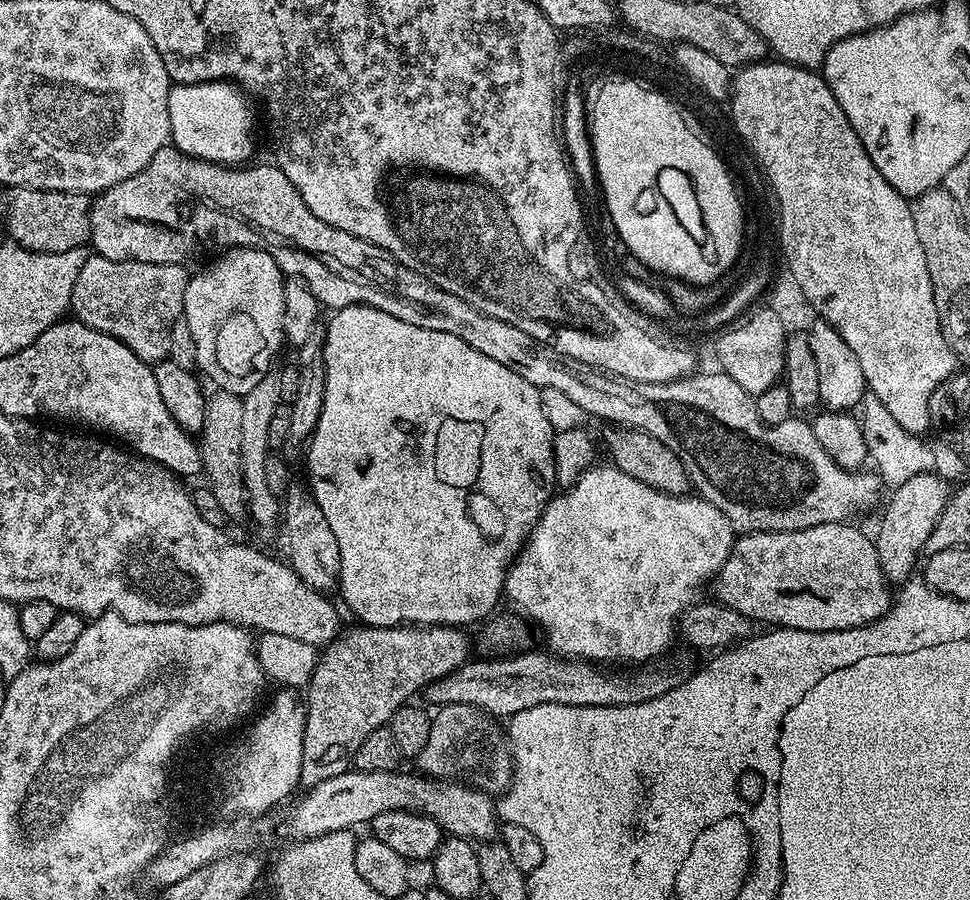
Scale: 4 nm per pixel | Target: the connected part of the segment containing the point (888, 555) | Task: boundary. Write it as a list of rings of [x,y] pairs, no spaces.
[[[919,472],[914,478],[902,482],[902,486],[891,489],[892,497],[883,505],[884,517],[880,520],[880,529],[874,532],[878,562],[882,574],[889,585],[900,586],[913,575],[912,567],[921,559],[926,538],[938,522],[942,510],[950,495],[950,487],[936,472]]]

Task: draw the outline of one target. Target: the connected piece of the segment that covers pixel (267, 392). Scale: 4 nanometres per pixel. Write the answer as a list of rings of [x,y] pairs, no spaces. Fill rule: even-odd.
[[[269,374],[242,397],[242,478],[244,479],[244,490],[246,493],[246,512],[253,516],[262,527],[268,528],[272,523],[279,521],[282,516],[281,501],[266,486],[266,458],[270,455],[268,440],[273,439],[270,430],[270,418],[274,410],[280,404],[278,398],[278,386],[275,375]]]

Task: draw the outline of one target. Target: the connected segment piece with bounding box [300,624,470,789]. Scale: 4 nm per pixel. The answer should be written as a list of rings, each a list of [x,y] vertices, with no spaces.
[[[398,624],[390,628],[355,626],[340,635],[319,653],[314,672],[306,689],[304,737],[302,738],[302,770],[300,782],[305,789],[313,788],[326,778],[349,771],[358,746],[366,742],[372,731],[385,727],[399,708],[412,696],[438,678],[468,663],[468,636],[463,627],[451,624]]]

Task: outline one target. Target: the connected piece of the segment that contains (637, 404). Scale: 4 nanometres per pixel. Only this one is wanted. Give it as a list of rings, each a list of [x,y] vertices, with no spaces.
[[[175,146],[160,148],[158,154],[154,154],[154,158],[150,158],[150,162],[142,170],[138,170],[124,182],[105,189],[91,201],[91,251],[102,258],[118,262],[129,260],[184,264],[187,256],[207,240],[213,240],[216,244],[228,244],[224,246],[260,248],[270,254],[274,262],[278,262],[285,277],[303,280],[318,304],[325,309],[369,304],[386,314],[394,314],[394,318],[402,318],[402,322],[410,322],[426,330],[442,330],[446,334],[454,334],[462,338],[462,342],[474,346],[474,350],[482,350],[486,358],[502,362],[506,370],[522,374],[522,378],[526,378],[526,382],[536,388],[562,390],[562,394],[567,394],[572,401],[578,402],[578,406],[582,406],[589,417],[597,416],[600,420],[608,420],[604,422],[609,425],[623,426],[650,434],[650,438],[658,438],[662,446],[670,446],[670,450],[678,454],[682,466],[686,466],[691,487],[703,499],[722,510],[733,529],[740,534],[793,532],[806,530],[810,526],[839,524],[851,521],[856,518],[852,516],[881,503],[882,483],[875,471],[848,472],[845,468],[838,467],[834,458],[830,458],[826,450],[822,450],[818,438],[814,438],[814,430],[807,419],[789,418],[773,425],[764,424],[756,409],[754,397],[742,390],[742,386],[738,386],[738,382],[734,382],[734,378],[724,372],[700,370],[691,376],[683,376],[680,380],[671,380],[665,384],[647,384],[613,376],[610,372],[591,368],[589,364],[572,360],[569,356],[561,356],[539,340],[530,338],[530,334],[522,334],[518,326],[510,326],[510,322],[490,318],[474,306],[462,302],[462,298],[434,286],[422,274],[402,268],[390,253],[374,246],[370,241],[354,234],[346,234],[346,230],[338,230],[322,222],[322,218],[314,218],[306,202],[302,202],[302,194],[294,190],[294,182],[290,182],[290,178],[286,178],[286,174],[282,174],[275,163],[255,164],[221,166],[210,164],[207,160],[195,160],[178,151]]]

